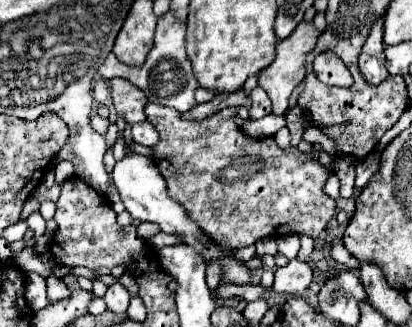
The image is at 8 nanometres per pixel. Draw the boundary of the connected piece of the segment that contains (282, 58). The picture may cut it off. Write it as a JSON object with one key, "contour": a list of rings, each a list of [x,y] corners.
{"contour":[[[307,20],[299,22],[295,32],[289,38],[285,38],[283,42],[277,44],[277,58],[275,58],[275,62],[259,72],[259,86],[267,90],[271,102],[273,102],[273,114],[285,114],[287,112],[287,108],[289,108],[287,100],[289,100],[291,92],[295,90],[297,84],[303,82],[303,78],[307,74],[305,56],[315,48],[315,44],[319,40],[319,34],[321,32],[315,28],[313,22],[307,22]]]}

